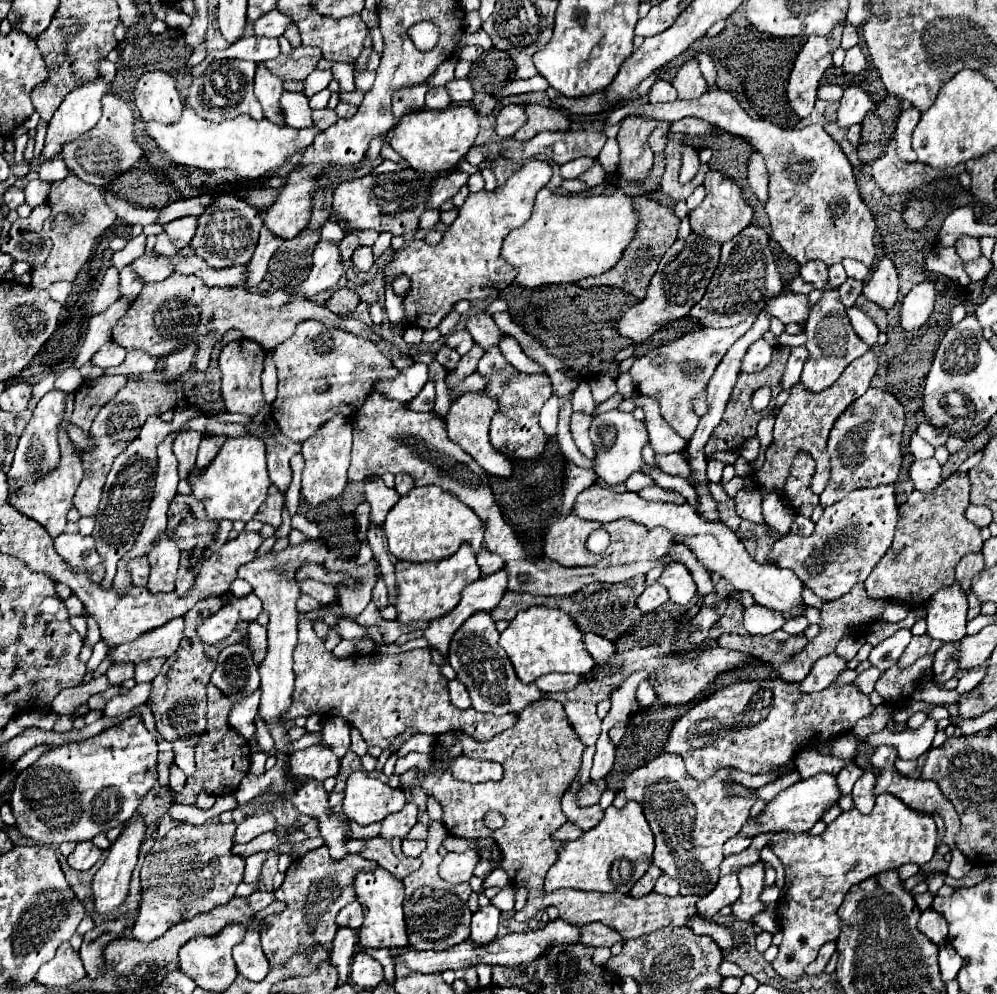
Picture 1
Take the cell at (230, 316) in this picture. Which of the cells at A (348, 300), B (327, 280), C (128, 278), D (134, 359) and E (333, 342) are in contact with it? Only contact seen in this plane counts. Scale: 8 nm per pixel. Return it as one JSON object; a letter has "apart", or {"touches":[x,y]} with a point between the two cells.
{"A":{"touches":[334,312]},"B":{"touches":[299,296]},"C":{"touches":[140,292]},"D":{"touches":[144,351]},"E":{"touches":[346,331]}}

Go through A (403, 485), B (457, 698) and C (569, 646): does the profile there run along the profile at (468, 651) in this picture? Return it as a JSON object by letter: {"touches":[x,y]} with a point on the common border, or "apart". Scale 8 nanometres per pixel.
{"A":"apart","B":{"touches":[466,689]},"C":{"touches":[512,663]}}

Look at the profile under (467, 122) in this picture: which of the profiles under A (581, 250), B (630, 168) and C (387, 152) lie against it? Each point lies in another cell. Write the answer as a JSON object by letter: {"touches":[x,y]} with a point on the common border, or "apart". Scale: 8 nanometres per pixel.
{"A":"apart","B":"apart","C":{"touches":[398,152]}}

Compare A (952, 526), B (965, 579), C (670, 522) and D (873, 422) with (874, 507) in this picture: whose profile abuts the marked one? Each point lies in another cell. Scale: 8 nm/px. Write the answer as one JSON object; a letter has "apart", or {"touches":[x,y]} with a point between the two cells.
{"A":{"touches":[889,547]},"B":"apart","C":{"touches":[788,569]},"D":{"touches":[857,489]}}

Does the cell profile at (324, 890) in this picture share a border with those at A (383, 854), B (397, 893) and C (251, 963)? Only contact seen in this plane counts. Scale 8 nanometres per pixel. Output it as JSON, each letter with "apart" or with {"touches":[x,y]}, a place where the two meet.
{"A":{"touches":[369,859]},"B":{"touches":[354,879]},"C":{"touches":[262,946]}}

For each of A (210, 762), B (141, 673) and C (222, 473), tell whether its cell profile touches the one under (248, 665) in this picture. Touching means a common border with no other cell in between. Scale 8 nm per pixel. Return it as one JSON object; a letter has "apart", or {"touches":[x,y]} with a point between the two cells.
{"A":{"touches":[220,690]},"B":"apart","C":"apart"}

